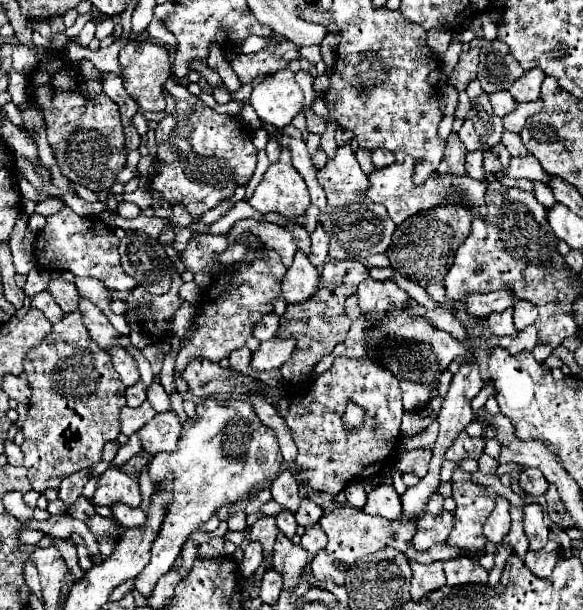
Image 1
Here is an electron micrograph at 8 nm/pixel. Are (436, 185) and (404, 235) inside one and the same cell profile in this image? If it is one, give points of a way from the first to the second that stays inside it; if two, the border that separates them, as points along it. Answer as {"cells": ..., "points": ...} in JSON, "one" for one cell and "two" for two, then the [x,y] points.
{"cells":"two","points":[[397,225],[402,224],[407,218],[413,217],[423,210],[430,210],[440,205],[469,205],[474,209],[476,215]]}

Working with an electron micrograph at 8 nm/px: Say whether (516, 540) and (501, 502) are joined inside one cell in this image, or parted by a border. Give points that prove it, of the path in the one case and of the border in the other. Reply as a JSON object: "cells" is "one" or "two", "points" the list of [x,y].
{"cells":"two","points":[[501,543],[503,541],[503,538],[509,533],[512,524],[510,515],[512,507]]}

